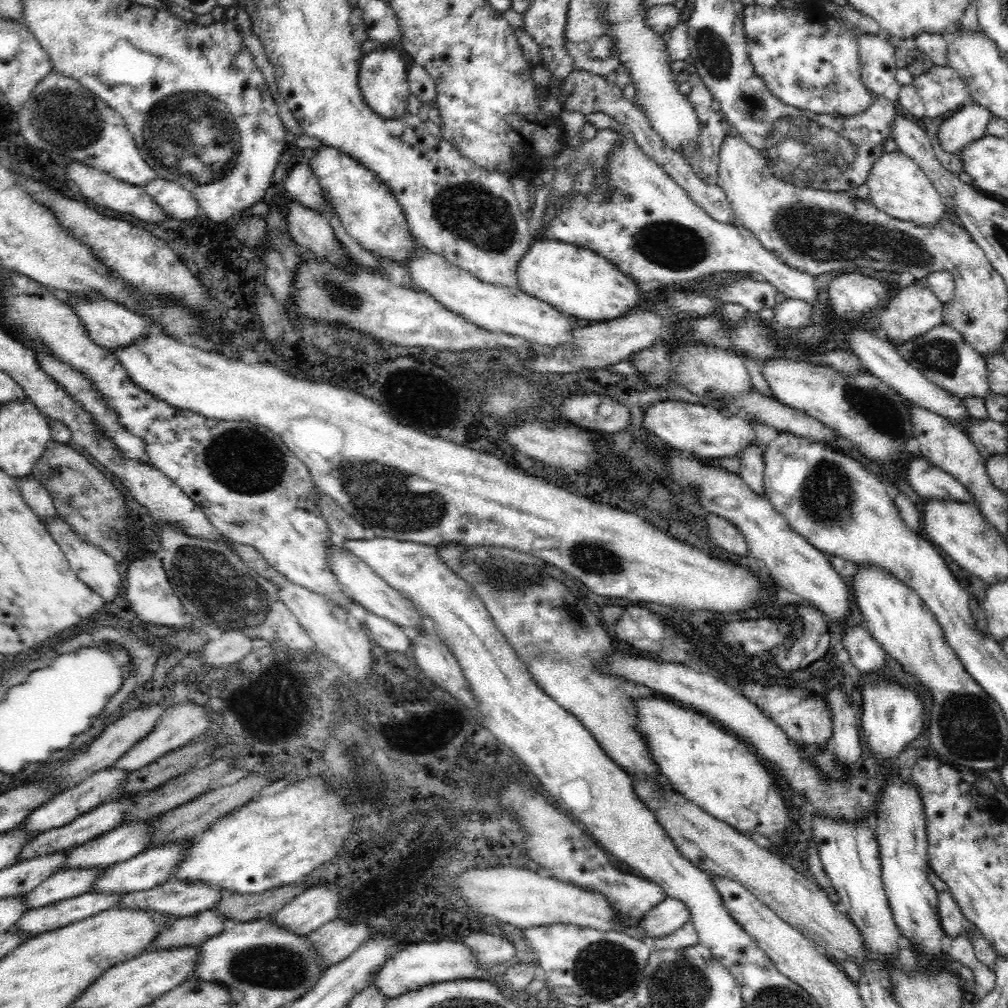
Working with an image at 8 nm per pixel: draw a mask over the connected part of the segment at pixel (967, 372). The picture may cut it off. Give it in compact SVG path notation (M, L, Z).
M938 324L931 328L926 334L916 336L908 342L895 344L891 338L881 330L881 327L871 328L870 332L878 334L881 338L892 343L892 347L898 351L903 360L906 360L913 368L918 369L930 381L947 390L950 394L958 398L964 396L978 396L984 398L988 394L988 372L985 366L985 358L972 348L964 337L952 326L947 324Z

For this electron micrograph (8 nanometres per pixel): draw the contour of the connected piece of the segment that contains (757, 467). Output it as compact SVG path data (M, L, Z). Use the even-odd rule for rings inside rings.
M752 442L744 446L739 454L738 475L756 494L764 495L762 476L764 474L764 447Z

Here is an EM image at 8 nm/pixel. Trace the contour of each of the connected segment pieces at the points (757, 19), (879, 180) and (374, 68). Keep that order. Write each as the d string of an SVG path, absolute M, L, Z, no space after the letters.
M779 4L774 6L761 6L761 5L745 5L742 14L742 31L744 31L744 41L748 46L748 61L752 63L754 73L763 80L763 84L768 87L770 93L776 96L783 104L795 106L796 109L809 112L811 115L831 114L834 116L842 116L844 118L852 118L852 116L860 116L864 114L874 102L878 102L878 97L872 95L868 91L868 87L864 86L860 72L860 57L859 57L859 42L858 35L848 27L848 21L844 20L840 15L832 18L832 26L830 28L806 28L804 22L800 26L800 7L783 7Z
M899 149L893 152L885 151L878 161L872 164L864 183L874 206L890 214L892 218L914 222L916 225L932 225L950 216L940 193L932 186L924 171Z
M380 47L363 55L358 70L358 87L364 104L385 120L396 120L409 114L407 106L411 95L406 78L406 64L394 47Z

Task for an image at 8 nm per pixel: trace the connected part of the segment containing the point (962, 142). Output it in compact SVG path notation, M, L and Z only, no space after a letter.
M967 103L966 107L960 107L942 122L936 134L940 149L947 154L962 154L966 146L985 135L991 116L986 108L978 104Z

